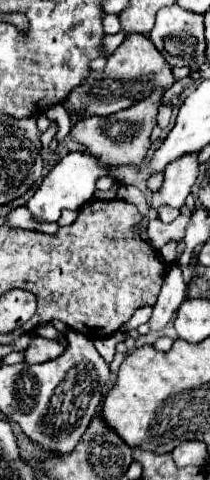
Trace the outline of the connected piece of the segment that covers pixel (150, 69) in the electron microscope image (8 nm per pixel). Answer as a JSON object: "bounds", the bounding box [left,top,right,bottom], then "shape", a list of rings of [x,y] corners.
{"bounds":[63,34,175,116],"shape":[[[129,34],[123,44],[107,58],[107,66],[103,72],[91,72],[91,76],[85,80],[83,86],[77,86],[63,106],[71,114],[83,114],[83,116],[109,116],[113,112],[119,112],[123,108],[129,108],[131,104],[143,100],[153,92],[155,88],[171,88],[175,84],[173,72],[169,62],[153,48],[153,42],[147,36],[141,34]]]}

